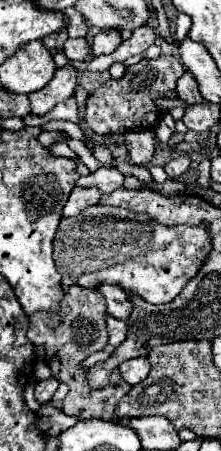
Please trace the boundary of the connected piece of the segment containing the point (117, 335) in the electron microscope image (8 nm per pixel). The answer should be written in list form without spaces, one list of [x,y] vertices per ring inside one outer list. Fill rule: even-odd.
[[[106,314],[106,326],[108,326],[108,344],[118,346],[126,336],[126,324],[122,320],[114,320],[114,316]]]

